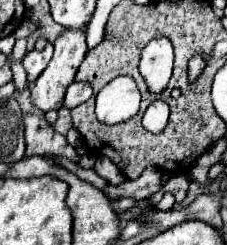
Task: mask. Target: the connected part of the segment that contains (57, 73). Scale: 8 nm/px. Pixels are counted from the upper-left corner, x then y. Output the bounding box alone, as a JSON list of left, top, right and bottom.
[32,27,86,109]

